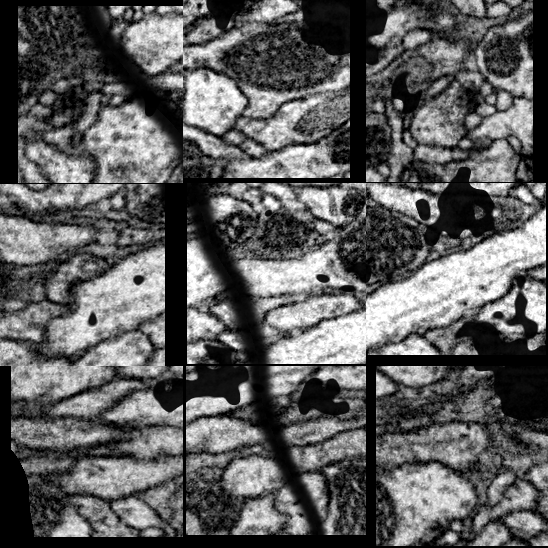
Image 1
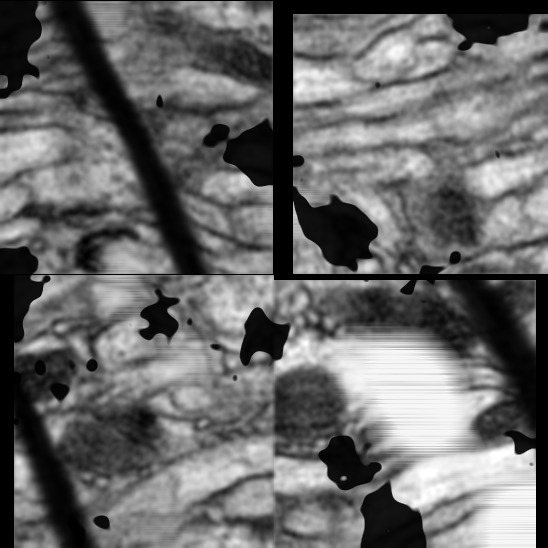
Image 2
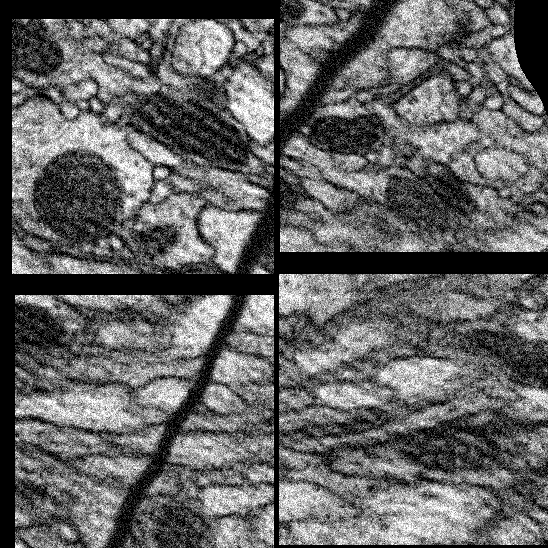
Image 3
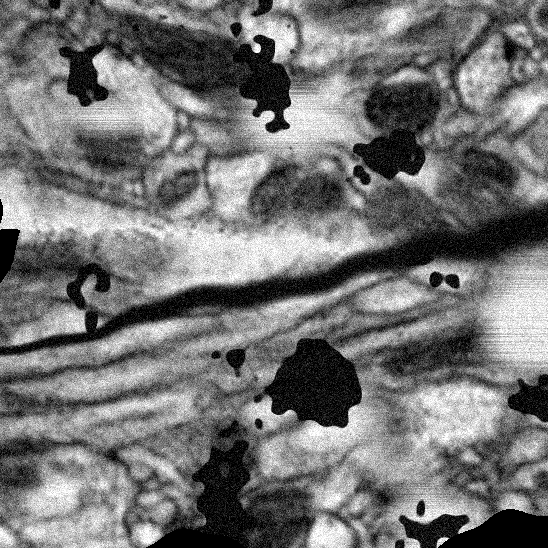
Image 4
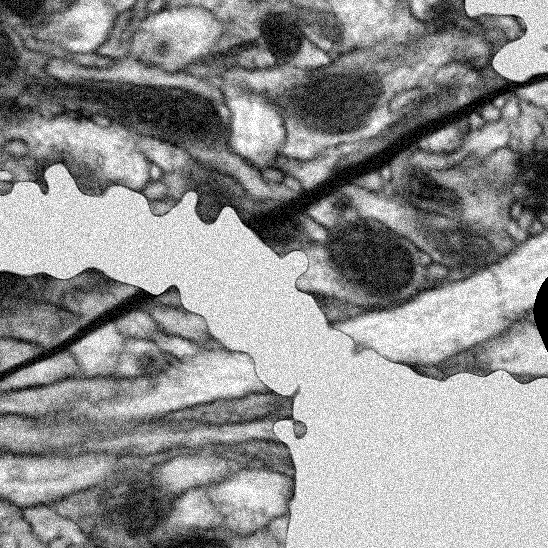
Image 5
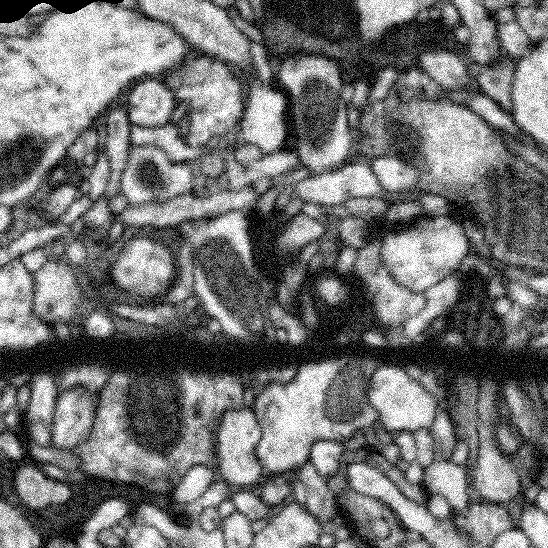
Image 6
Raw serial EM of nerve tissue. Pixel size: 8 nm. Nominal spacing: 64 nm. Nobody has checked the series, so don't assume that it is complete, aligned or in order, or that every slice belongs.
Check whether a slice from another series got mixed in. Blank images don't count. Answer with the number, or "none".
6

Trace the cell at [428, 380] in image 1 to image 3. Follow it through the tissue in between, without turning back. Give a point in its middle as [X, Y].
[421, 379]

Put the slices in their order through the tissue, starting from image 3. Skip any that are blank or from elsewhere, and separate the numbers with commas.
3, 2, 4, 5, 1

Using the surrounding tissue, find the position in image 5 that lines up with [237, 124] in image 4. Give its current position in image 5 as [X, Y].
[216, 190]

